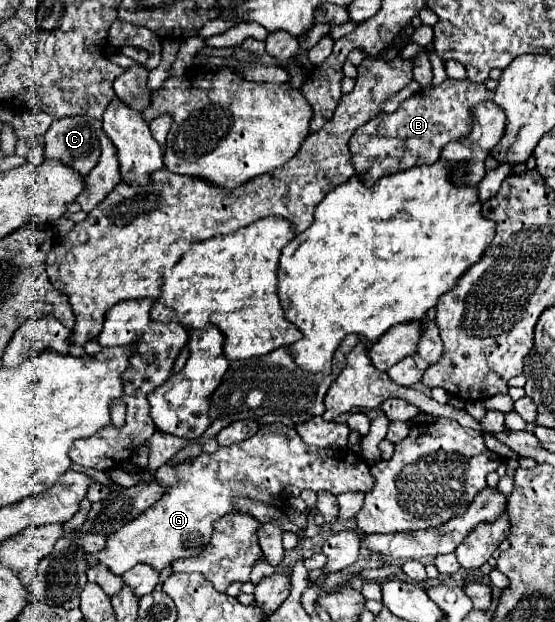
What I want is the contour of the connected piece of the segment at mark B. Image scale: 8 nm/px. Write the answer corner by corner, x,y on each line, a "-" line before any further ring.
445,79
439,87
421,89
403,101
395,113
381,113
377,119
367,121
353,133
349,151
355,173
363,183
367,183
367,187
371,187
383,175
435,163
447,143
471,133
473,109
491,99
493,91
489,91
483,83
471,83
467,79

